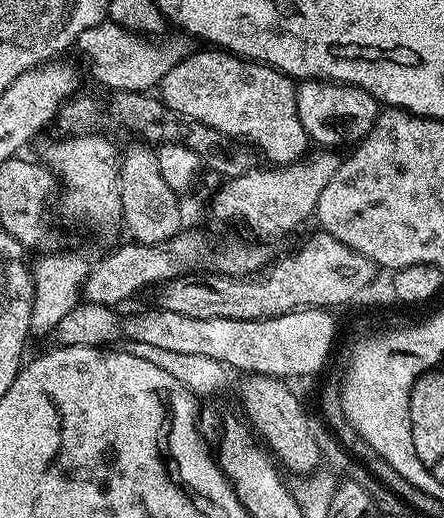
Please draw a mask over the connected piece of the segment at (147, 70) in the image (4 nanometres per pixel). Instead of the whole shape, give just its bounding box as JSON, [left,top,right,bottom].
[76,21,192,92]

